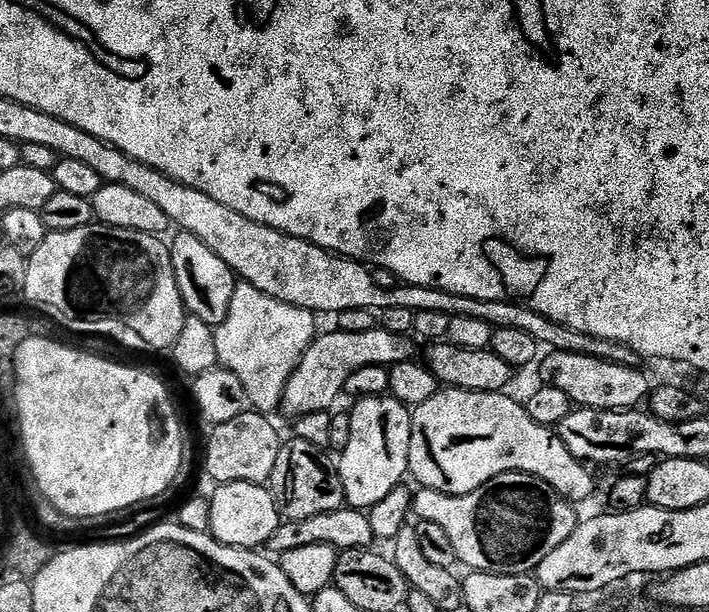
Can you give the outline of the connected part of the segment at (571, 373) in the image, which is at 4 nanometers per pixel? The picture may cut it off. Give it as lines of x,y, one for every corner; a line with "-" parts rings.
549,351
539,365
543,383
554,386
554,390
562,390
572,400
573,405
581,408
601,408
618,412
636,410
647,401
650,395
650,383
639,371
639,367
631,364
615,364
599,360
586,354
573,352

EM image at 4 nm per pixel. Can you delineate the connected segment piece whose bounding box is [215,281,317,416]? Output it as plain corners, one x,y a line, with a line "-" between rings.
241,281
235,288
226,321
217,325
215,329
219,365
231,371
242,382
247,403
255,411
267,416
273,415
274,411
278,412
283,405
285,387
289,379
297,368
298,362
301,361
302,354
309,349
317,336
314,313
290,306
288,303
278,302
277,299
270,298
269,295
250,286
249,283

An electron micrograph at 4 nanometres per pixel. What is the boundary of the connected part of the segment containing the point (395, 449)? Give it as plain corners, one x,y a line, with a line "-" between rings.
390,394
356,400
350,408
352,417
350,440
339,453
338,467
344,499
347,507
371,510
390,494
390,490
401,487
409,475
410,434
412,412

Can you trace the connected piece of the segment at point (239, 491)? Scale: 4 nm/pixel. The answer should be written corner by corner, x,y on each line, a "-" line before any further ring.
250,482
216,484
210,492
210,534
218,542
235,548
259,549
272,539
274,530
282,523
280,508
265,485

